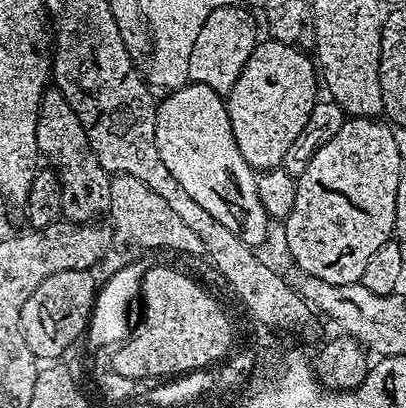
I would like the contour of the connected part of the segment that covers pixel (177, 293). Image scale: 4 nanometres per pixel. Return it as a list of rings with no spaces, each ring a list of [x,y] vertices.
[[[155,264],[147,270],[142,281],[140,305],[143,305],[142,322],[139,325],[137,322],[133,326],[132,332],[112,356],[112,367],[124,376],[133,379],[150,376],[160,376],[163,379],[175,378],[179,374],[190,373],[194,369],[222,361],[235,344],[230,321],[226,318],[225,311],[218,306],[217,299],[212,294],[205,293],[192,278],[185,277],[184,274],[177,273],[166,265]]]

